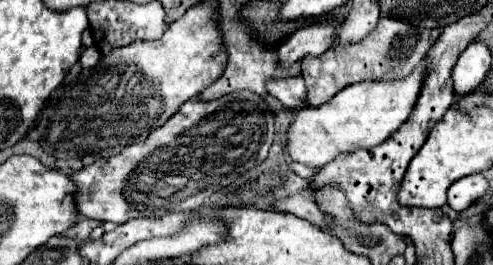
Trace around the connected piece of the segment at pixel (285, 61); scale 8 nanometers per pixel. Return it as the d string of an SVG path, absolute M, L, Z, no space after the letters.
M311 24L305 28L299 28L285 44L279 46L279 66L291 68L295 62L299 62L303 56L321 56L331 46L331 36L335 36L335 28L331 24Z

